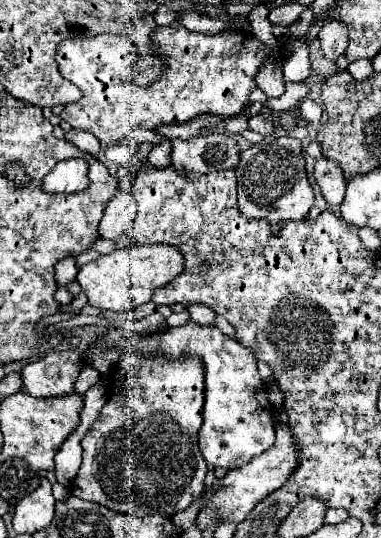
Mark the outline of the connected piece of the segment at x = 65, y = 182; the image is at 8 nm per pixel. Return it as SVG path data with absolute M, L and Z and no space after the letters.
M65 159L65 161L59 161L41 181L43 185L43 191L45 193L63 193L63 189L73 189L73 191L79 191L79 185L75 183L73 185L73 175L75 179L87 179L88 178L88 164L84 162L84 159Z

